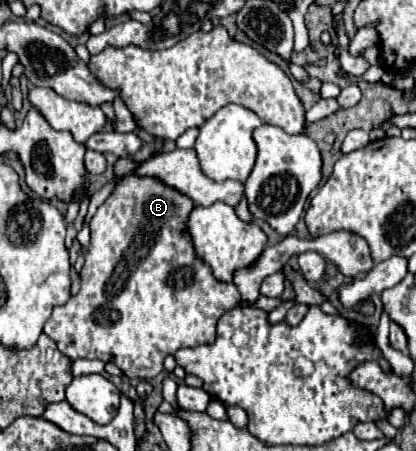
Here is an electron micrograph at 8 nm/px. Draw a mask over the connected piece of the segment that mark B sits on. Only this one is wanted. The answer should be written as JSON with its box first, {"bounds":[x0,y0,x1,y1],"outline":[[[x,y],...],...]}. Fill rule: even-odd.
{"bounds":[45,175,241,379],"outline":[[[127,175],[117,185],[117,189],[97,209],[95,217],[89,223],[89,227],[91,227],[91,247],[89,247],[89,253],[85,257],[85,265],[81,269],[81,289],[79,289],[79,293],[75,297],[71,297],[65,305],[55,307],[53,315],[45,323],[45,335],[49,335],[57,343],[57,347],[63,355],[67,355],[71,361],[75,361],[75,359],[101,359],[105,363],[113,361],[129,379],[153,379],[155,375],[159,375],[163,371],[163,359],[167,357],[167,353],[175,353],[181,347],[197,347],[197,345],[203,345],[203,343],[213,343],[217,319],[225,311],[237,307],[237,303],[241,301],[241,295],[237,293],[237,287],[233,283],[217,281],[213,277],[211,269],[201,259],[195,257],[193,245],[189,245],[189,235],[183,233],[185,231],[185,217],[191,213],[193,207],[195,207],[195,203],[189,197],[181,195],[179,191],[175,191],[167,185],[161,185],[161,181],[157,181],[153,177]]]}

